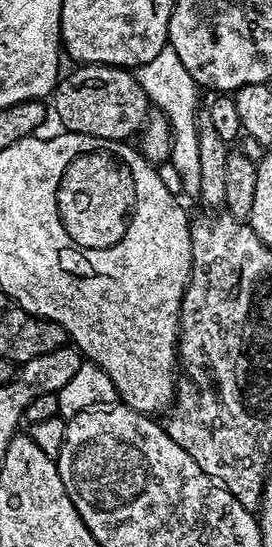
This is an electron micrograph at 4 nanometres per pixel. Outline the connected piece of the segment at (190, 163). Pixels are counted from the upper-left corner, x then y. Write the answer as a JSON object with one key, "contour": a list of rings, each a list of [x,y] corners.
{"contour":[[[168,44],[163,50],[156,52],[156,56],[152,56],[152,60],[137,67],[136,77],[140,88],[144,88],[151,107],[162,113],[170,125],[172,141],[170,143],[169,165],[174,165],[174,170],[178,173],[183,188],[192,196],[197,195],[202,175],[200,172],[200,144],[198,143],[198,116],[200,113],[198,82],[192,80],[188,68],[184,68],[183,62],[180,61],[180,56],[176,56],[176,52]]]}

